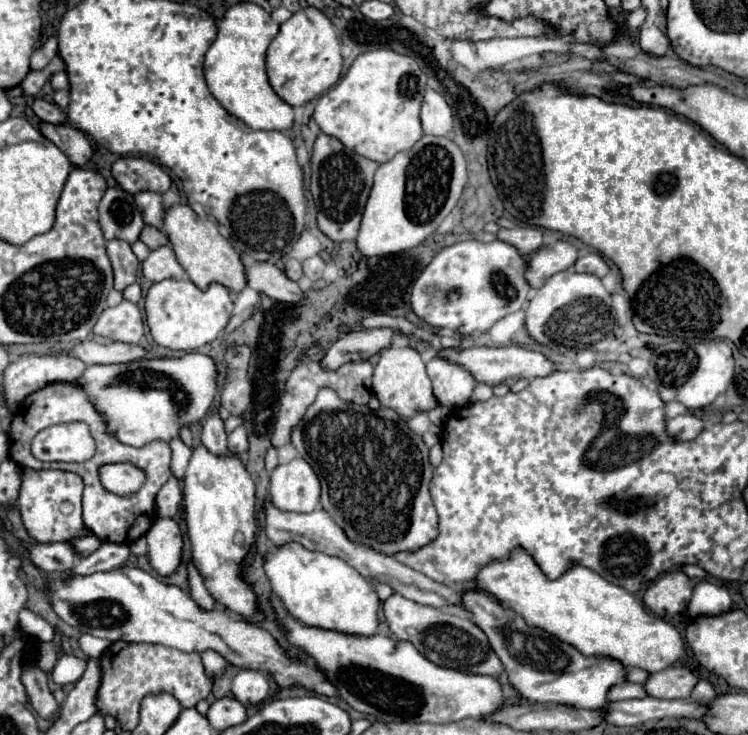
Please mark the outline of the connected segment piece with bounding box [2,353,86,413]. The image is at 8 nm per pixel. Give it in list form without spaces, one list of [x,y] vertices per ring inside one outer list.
[[[24,353],[20,355],[16,361],[12,361],[4,373],[2,373],[2,387],[4,387],[4,399],[6,399],[6,407],[10,409],[10,413],[16,413],[18,405],[32,393],[36,393],[38,389],[46,387],[48,383],[56,383],[56,381],[76,381],[82,373],[84,373],[86,365],[68,355],[68,353],[54,353],[54,355],[36,355],[36,353]]]

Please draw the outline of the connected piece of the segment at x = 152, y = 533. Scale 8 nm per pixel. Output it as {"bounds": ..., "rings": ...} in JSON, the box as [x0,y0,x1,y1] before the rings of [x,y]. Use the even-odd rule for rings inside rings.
{"bounds":[146,519,184,577],"rings":[[[156,519],[146,533],[146,541],[152,569],[162,577],[170,577],[182,563],[184,539],[180,525],[174,519]]]}

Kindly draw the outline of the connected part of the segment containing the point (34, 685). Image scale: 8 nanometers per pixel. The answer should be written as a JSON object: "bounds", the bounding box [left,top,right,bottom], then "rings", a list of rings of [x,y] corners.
{"bounds":[22,665,58,719],"rings":[[[26,665],[22,671],[22,679],[36,713],[42,719],[52,719],[58,713],[58,703],[48,689],[48,675],[36,665]]]}

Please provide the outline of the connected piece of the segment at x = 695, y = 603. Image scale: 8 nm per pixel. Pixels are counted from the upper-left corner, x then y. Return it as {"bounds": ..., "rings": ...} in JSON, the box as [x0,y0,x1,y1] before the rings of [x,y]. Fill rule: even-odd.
{"bounds":[688,581,732,617],"rings":[[[700,581],[694,587],[694,595],[688,603],[688,613],[690,617],[700,617],[700,615],[720,615],[732,609],[732,599],[728,591],[720,585],[714,585],[710,581]]]}

